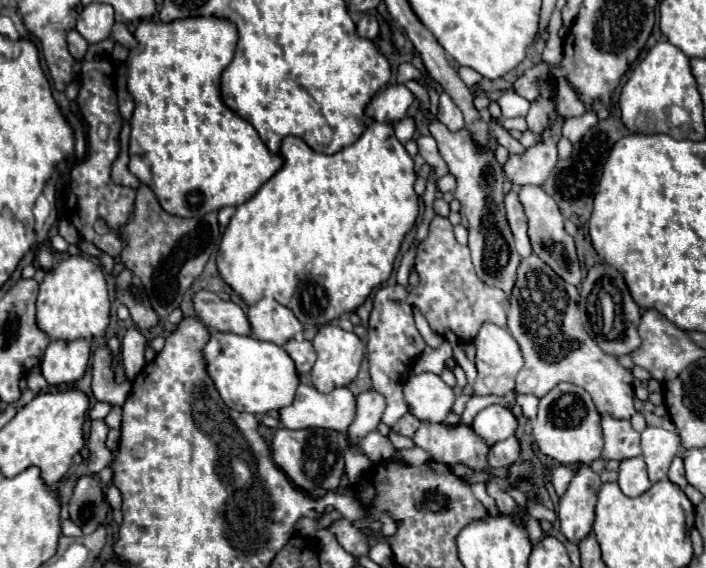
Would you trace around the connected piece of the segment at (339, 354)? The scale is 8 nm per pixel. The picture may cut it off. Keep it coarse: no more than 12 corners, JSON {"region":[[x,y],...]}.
{"region":[[338,325],[318,329],[312,383],[320,393],[358,375],[364,343]]}

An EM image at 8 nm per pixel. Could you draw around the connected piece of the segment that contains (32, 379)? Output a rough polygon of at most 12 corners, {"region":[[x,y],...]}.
{"region":[[41,373],[27,377],[27,387],[35,394],[45,392],[48,383]]}

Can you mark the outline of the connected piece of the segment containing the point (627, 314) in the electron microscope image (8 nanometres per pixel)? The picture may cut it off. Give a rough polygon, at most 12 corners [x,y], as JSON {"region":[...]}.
{"region":[[598,263],[580,287],[584,329],[604,353],[640,347],[640,307]]}

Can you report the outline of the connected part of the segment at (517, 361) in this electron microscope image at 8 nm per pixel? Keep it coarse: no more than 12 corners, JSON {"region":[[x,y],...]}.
{"region":[[484,323],[474,339],[476,395],[514,391],[524,365],[508,329]]}

